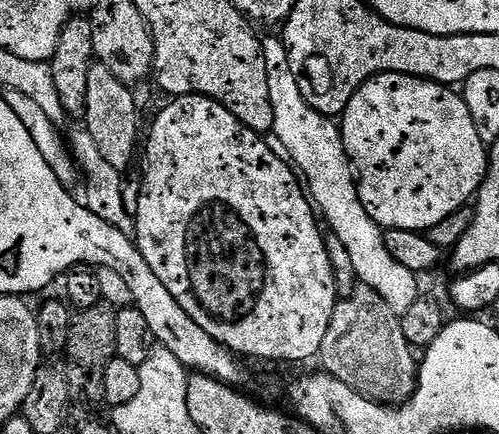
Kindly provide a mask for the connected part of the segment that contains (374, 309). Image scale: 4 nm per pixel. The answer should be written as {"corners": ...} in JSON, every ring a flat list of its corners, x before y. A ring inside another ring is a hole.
{"corners":[[357,284,355,291,349,298,337,300,332,308,330,321,326,327,326,335,322,339,318,350,318,358,322,364,323,372,330,374,334,379,346,383,363,397,381,403,400,403,411,397,412,390,416,388,416,374,418,372,418,357,414,354,413,346,409,345,406,335,402,335,400,326,400,313,392,310,393,306,378,291,369,285]]}

